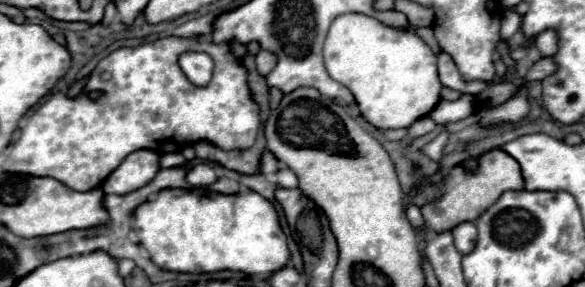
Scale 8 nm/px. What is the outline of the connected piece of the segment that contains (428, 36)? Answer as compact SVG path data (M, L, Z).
M418 28L416 32L418 32L418 36L432 48L434 54L440 54L440 46L438 46L438 42L436 42L436 38L434 38L434 30L432 30L432 28Z

